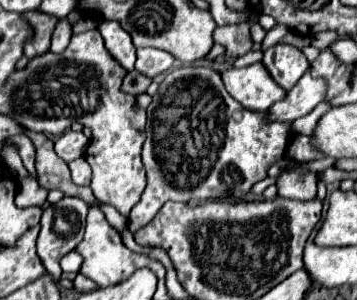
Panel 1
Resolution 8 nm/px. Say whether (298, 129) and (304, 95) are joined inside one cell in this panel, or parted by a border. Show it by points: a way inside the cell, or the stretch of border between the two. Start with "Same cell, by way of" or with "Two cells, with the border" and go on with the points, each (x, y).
Two cells, with the border (292, 122), (294, 122), (296, 119), (299, 119), (300, 117), (303, 117), (311, 113), (320, 103), (326, 100)

